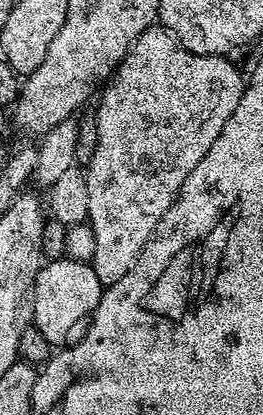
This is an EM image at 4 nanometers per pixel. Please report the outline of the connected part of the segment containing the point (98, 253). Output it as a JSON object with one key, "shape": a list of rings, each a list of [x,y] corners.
{"shape":[[[152,26],[146,28],[132,42],[131,48],[125,54],[125,58],[120,62],[111,79],[107,81],[102,89],[101,95],[98,97],[98,100],[100,99],[99,108],[97,107],[95,112],[97,148],[93,150],[92,161],[85,166],[85,171],[87,185],[89,186],[89,214],[87,218],[89,229],[91,228],[91,236],[95,239],[95,253],[89,257],[89,263],[103,285],[106,286],[117,282],[121,278],[125,278],[125,274],[129,274],[133,262],[137,262],[139,251],[143,249],[145,242],[149,242],[153,230],[157,230],[157,222],[161,222],[165,210],[169,210],[169,206],[173,206],[173,202],[177,198],[185,178],[189,178],[189,174],[193,174],[193,166],[197,166],[197,162],[201,162],[201,158],[205,158],[205,154],[209,151],[209,146],[213,146],[213,142],[217,142],[217,134],[221,134],[225,122],[229,122],[233,110],[237,110],[237,102],[241,102],[241,94],[245,87],[245,76],[244,73],[242,76],[229,61],[230,59],[227,56],[193,54],[188,48],[183,48],[179,45],[179,41],[166,28]]]}

